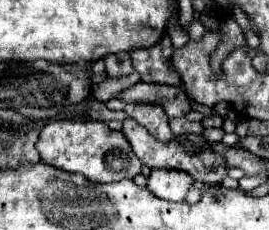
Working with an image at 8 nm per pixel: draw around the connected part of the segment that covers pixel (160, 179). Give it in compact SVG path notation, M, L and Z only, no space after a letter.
M163 169L163 171L151 171L149 177L149 187L159 199L167 201L185 201L185 195L193 187L193 177L187 175L185 171L173 171L173 169Z

